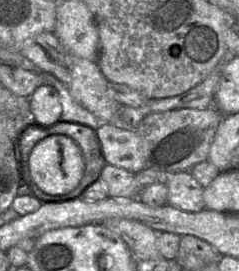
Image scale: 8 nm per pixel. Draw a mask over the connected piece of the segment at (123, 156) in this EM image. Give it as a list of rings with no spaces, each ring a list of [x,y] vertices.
[[[101,123],[96,133],[105,164],[134,174],[145,169],[135,130],[118,128],[111,123]]]

